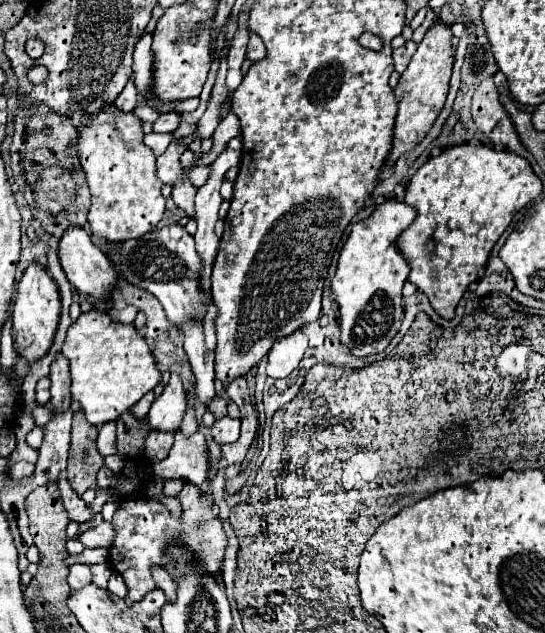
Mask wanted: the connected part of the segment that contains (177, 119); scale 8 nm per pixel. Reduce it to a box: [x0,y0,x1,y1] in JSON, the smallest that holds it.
[153,111,181,133]

